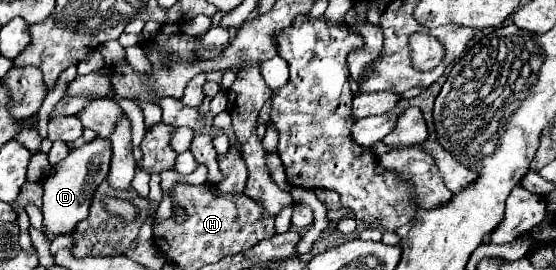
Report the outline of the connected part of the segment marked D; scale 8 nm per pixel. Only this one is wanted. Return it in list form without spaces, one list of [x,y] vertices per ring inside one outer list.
[[[96,137],[88,143],[84,143],[78,149],[72,149],[62,163],[56,163],[50,167],[50,171],[44,177],[44,199],[42,199],[42,233],[46,239],[54,239],[58,235],[72,235],[76,225],[84,219],[88,219],[88,211],[94,199],[96,189],[106,179],[110,171],[110,159],[112,159],[112,147],[108,139]]]

